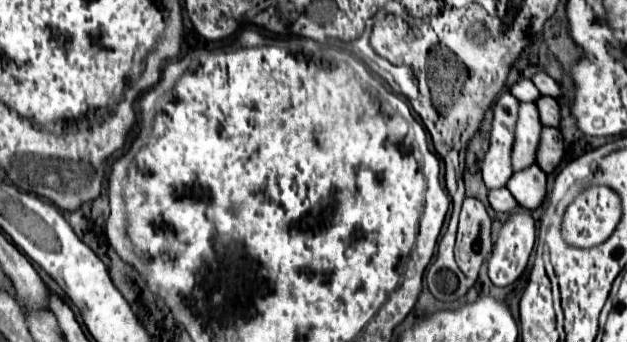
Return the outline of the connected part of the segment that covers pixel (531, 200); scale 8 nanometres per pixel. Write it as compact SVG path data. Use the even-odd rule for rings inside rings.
M535 165L525 171L517 171L509 183L507 189L517 199L517 203L527 209L535 211L541 207L545 195L547 195L547 175Z

